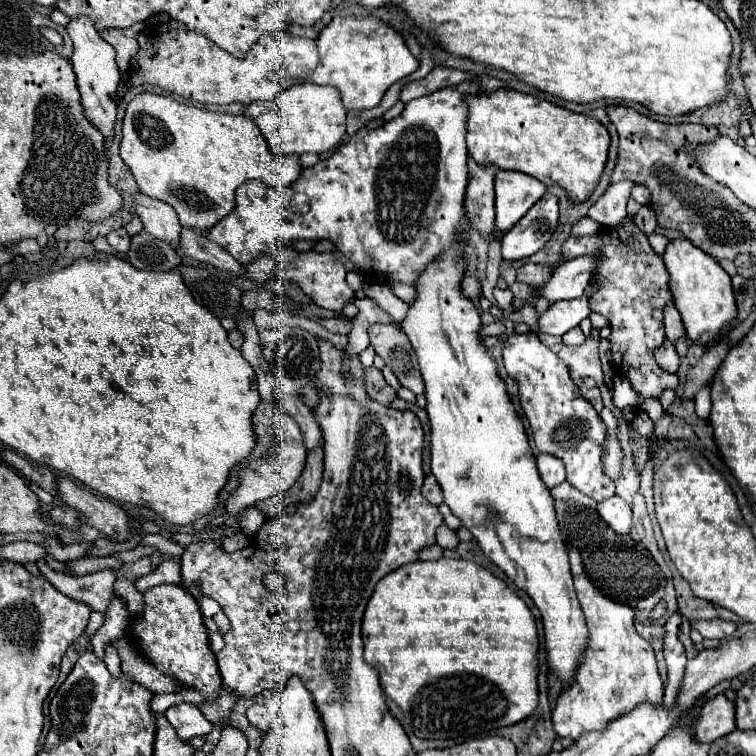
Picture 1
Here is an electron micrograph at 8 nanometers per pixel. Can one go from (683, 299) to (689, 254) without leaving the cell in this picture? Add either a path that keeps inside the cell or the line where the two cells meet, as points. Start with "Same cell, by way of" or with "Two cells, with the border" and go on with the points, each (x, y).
Same cell, by way of (683, 277)

